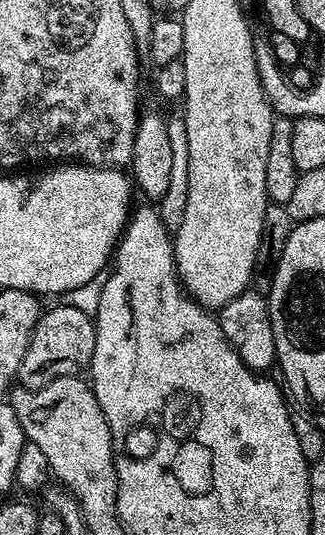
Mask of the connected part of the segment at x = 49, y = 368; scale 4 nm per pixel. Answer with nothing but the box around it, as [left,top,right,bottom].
[17,303,95,389]

